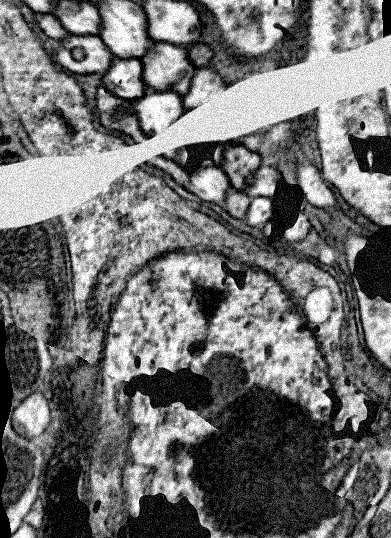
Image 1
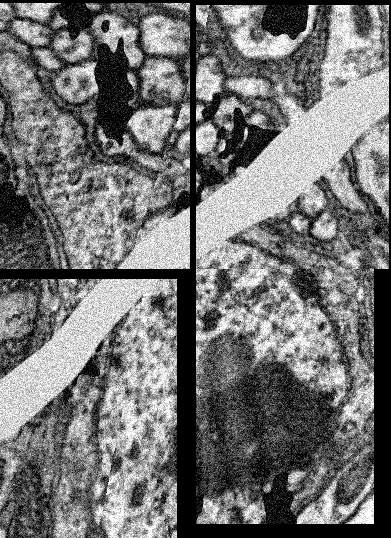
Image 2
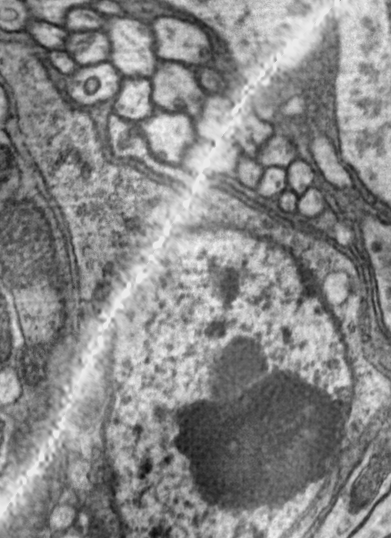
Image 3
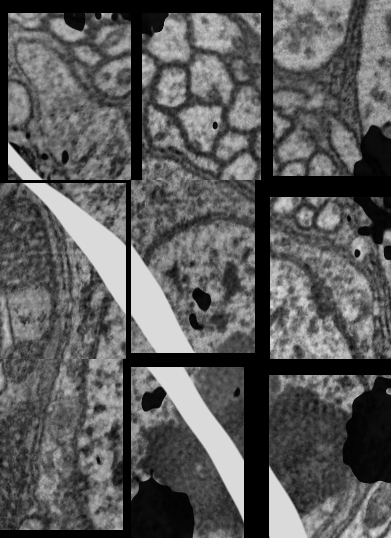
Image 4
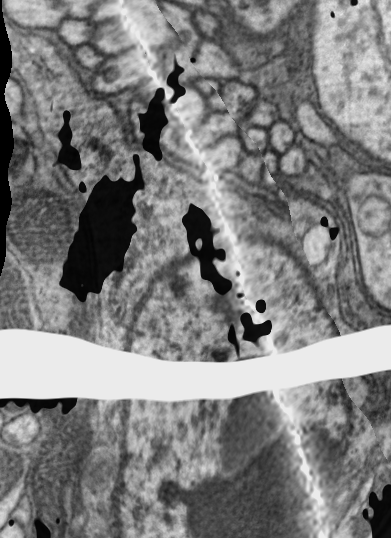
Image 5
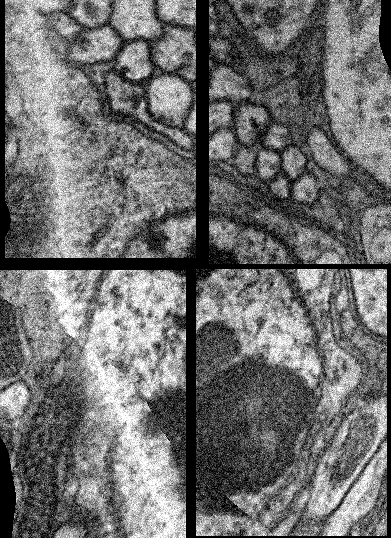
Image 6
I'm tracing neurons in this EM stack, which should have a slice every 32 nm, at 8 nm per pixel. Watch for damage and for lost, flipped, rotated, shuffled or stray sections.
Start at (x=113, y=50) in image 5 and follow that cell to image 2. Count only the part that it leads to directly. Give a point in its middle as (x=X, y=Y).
(x=74, y=45)

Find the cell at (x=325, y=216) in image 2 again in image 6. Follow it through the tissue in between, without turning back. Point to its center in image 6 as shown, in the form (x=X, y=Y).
(x=305, y=191)

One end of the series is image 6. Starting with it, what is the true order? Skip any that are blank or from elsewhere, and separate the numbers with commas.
6, 5, 1, 3, 4, 2

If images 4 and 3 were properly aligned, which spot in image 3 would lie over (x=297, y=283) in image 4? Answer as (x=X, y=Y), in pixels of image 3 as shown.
(x=282, y=264)

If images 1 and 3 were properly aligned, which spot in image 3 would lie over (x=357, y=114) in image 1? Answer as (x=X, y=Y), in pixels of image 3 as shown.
(x=373, y=94)

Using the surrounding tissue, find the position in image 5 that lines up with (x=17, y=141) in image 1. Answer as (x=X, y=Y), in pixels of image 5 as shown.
(x=53, y=180)

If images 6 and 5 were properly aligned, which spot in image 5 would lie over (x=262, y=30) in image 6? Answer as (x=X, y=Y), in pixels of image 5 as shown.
(x=250, y=10)

